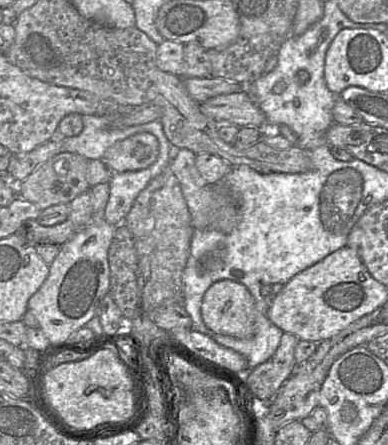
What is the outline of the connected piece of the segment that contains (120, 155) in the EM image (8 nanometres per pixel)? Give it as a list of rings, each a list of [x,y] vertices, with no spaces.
[[[139,133],[115,143],[102,160],[112,173],[121,173],[148,168],[158,155],[157,138],[150,133]]]

